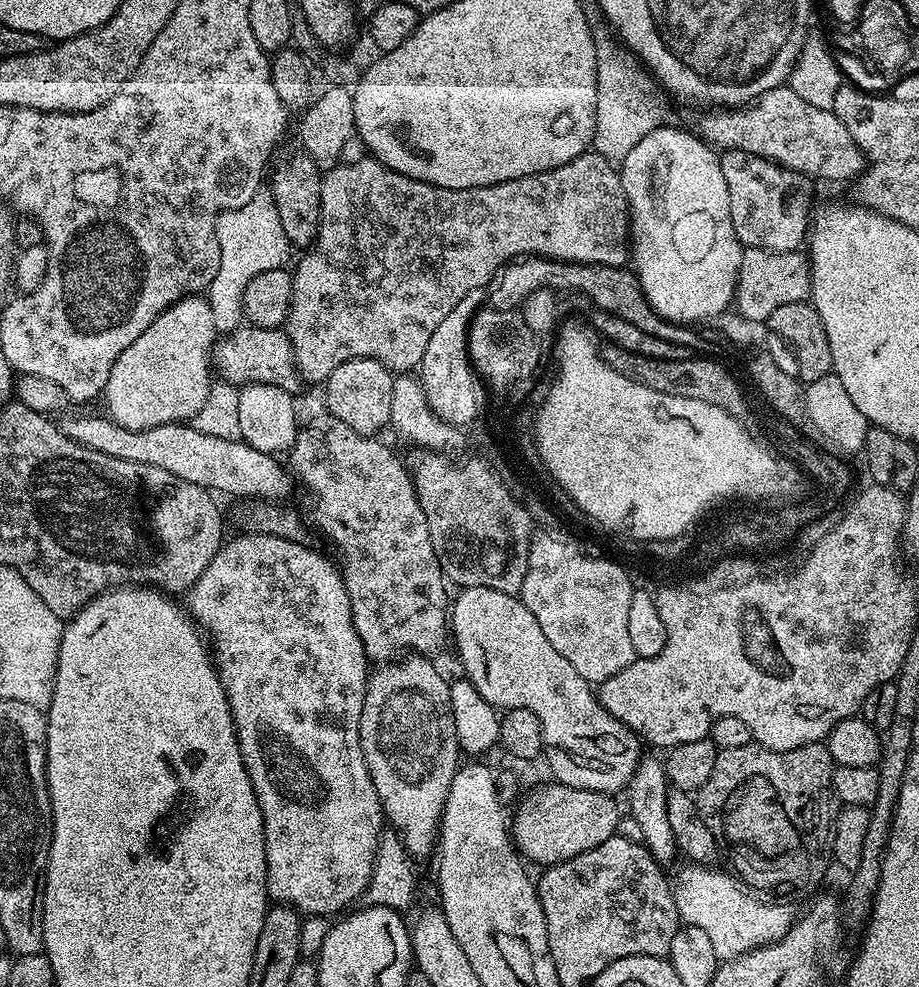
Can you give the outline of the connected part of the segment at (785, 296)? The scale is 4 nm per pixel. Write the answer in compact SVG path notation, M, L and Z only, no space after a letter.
M744 248L736 279L735 311L746 319L767 321L778 306L808 300L812 294L812 266L803 251L771 252L761 248Z

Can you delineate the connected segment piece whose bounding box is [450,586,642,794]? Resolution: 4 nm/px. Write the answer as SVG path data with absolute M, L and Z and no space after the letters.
M490 586L460 588L457 593L450 604L450 636L456 639L456 652L460 655L466 679L497 710L521 708L538 714L544 739L542 756L548 759L548 768L559 783L578 790L623 793L642 758L640 737L604 709L590 681L582 678L582 674L578 674L578 670L574 670L574 666L550 646L550 638L542 634L538 618L530 614L519 595L494 590Z

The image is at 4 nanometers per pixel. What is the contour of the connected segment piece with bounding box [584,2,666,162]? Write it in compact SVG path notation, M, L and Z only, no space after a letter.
M595 3L584 4L587 20L594 29L595 37L595 85L597 87L598 106L596 107L596 133L592 139L594 150L602 158L619 162L654 130L665 127L664 108L660 100L644 85L642 77L636 73L637 65L631 59L624 60L600 31L602 24L599 9Z

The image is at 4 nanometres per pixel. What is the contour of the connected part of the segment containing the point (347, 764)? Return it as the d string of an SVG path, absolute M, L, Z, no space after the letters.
M261 532L239 535L233 540L231 537L220 545L218 554L212 559L210 566L202 570L202 574L187 593L186 608L210 641L210 648L214 653L216 675L219 676L226 698L230 702L232 725L236 728L242 762L246 766L248 777L254 786L254 794L258 798L258 806L262 810L268 895L277 905L287 906L305 917L332 918L351 909L357 903L355 900L359 896L361 899L367 893L368 883L374 874L380 837L386 828L386 817L380 805L378 790L374 790L374 782L366 770L366 762L360 745L362 702L366 698L368 689L370 659L364 649L362 638L355 629L354 618L351 616L350 594L344 585L344 577L333 561L331 564L326 557L319 556L314 550L315 547L290 542L286 538L274 538L270 534Z

